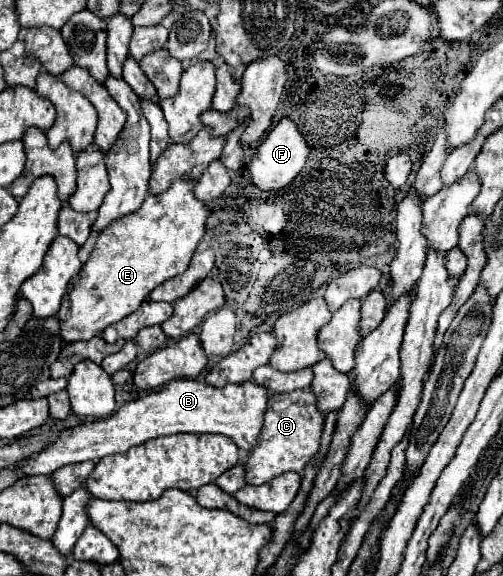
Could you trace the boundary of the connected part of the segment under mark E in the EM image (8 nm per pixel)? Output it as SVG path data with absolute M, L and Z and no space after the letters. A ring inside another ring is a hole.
M177 179L167 191L159 193L159 195L147 195L145 203L141 205L141 209L137 209L135 213L127 215L125 219L111 223L107 229L101 231L89 261L83 265L83 273L81 277L77 275L71 281L69 287L69 317L60 322L61 337L71 343L71 341L87 341L95 335L99 335L105 327L121 321L123 317L131 315L133 311L139 309L139 305L149 297L149 293L173 279L175 275L181 275L187 267L189 261L201 241L201 237L205 235L205 219L209 217L209 209L205 203L201 203L197 197L193 197L193 187L195 181L187 181L187 179Z

